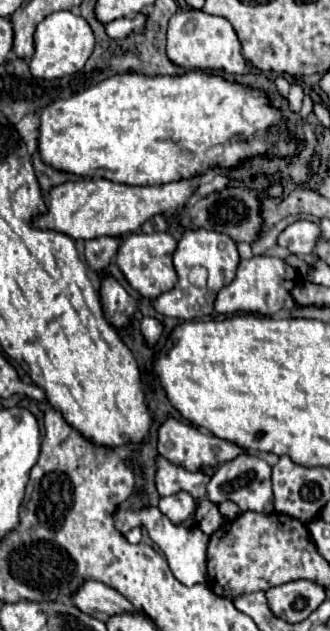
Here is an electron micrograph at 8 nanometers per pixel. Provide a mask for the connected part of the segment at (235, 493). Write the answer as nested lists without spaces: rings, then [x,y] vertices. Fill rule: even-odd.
[[[242,453],[232,461],[222,463],[216,473],[212,475],[210,483],[206,485],[208,499],[212,503],[224,503],[234,501],[242,511],[256,511],[256,513],[272,513],[272,483],[270,483],[270,465],[254,453]]]

